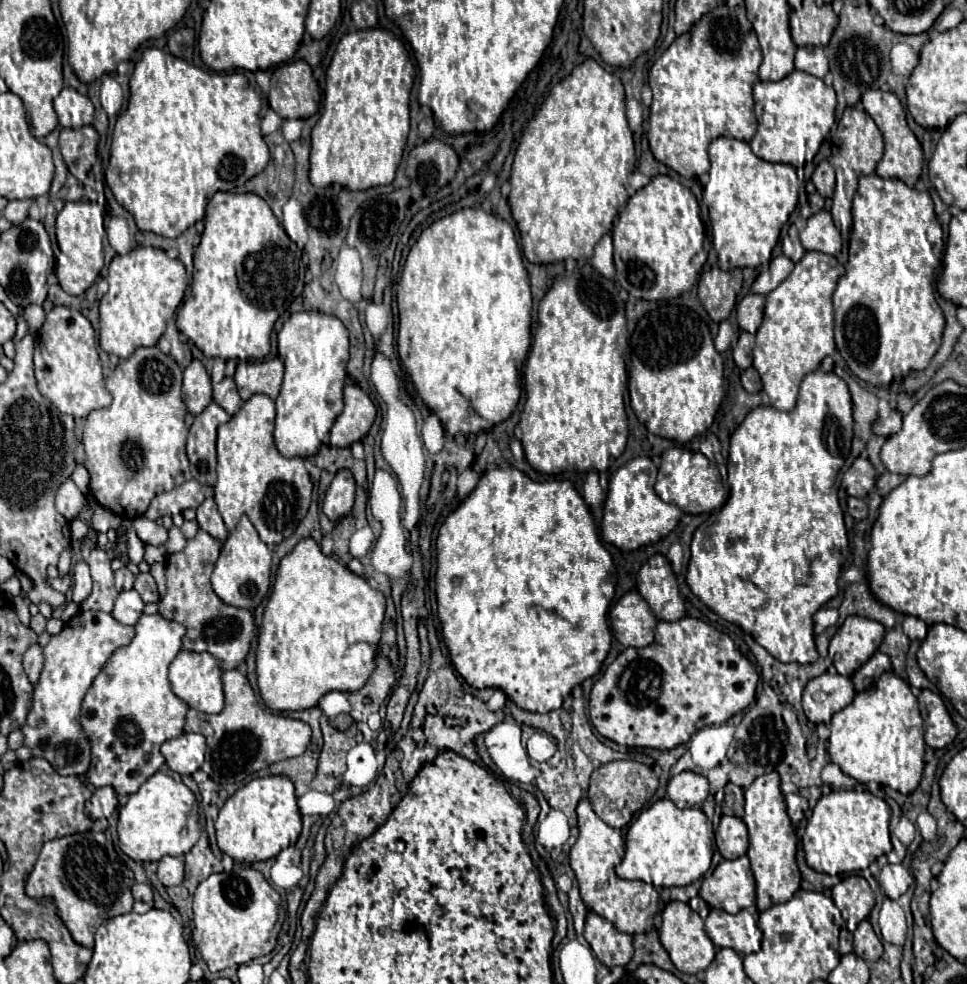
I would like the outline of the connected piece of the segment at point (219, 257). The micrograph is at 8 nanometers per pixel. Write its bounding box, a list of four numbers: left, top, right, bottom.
[177,193,295,361]

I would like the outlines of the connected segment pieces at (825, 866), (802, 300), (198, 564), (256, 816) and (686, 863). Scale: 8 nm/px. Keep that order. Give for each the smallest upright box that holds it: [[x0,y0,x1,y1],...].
[[801,791,893,875],[753,251,845,409],[159,529,255,671],[215,777,301,865],[615,799,713,887]]

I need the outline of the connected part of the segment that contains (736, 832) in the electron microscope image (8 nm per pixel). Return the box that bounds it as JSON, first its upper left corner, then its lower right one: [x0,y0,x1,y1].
[715,817,749,859]

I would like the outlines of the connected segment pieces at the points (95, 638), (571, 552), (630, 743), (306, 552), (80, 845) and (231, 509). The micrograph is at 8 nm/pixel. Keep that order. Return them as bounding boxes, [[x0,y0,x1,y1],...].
[[21,611,135,775],[435,469,615,713],[589,617,759,751],[257,539,385,711],[25,831,133,949],[213,395,313,549]]

